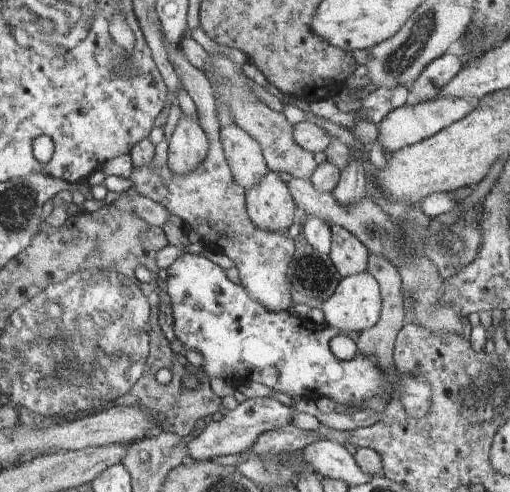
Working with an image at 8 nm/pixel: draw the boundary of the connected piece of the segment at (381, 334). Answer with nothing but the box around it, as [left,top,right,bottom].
[357,252,422,374]

